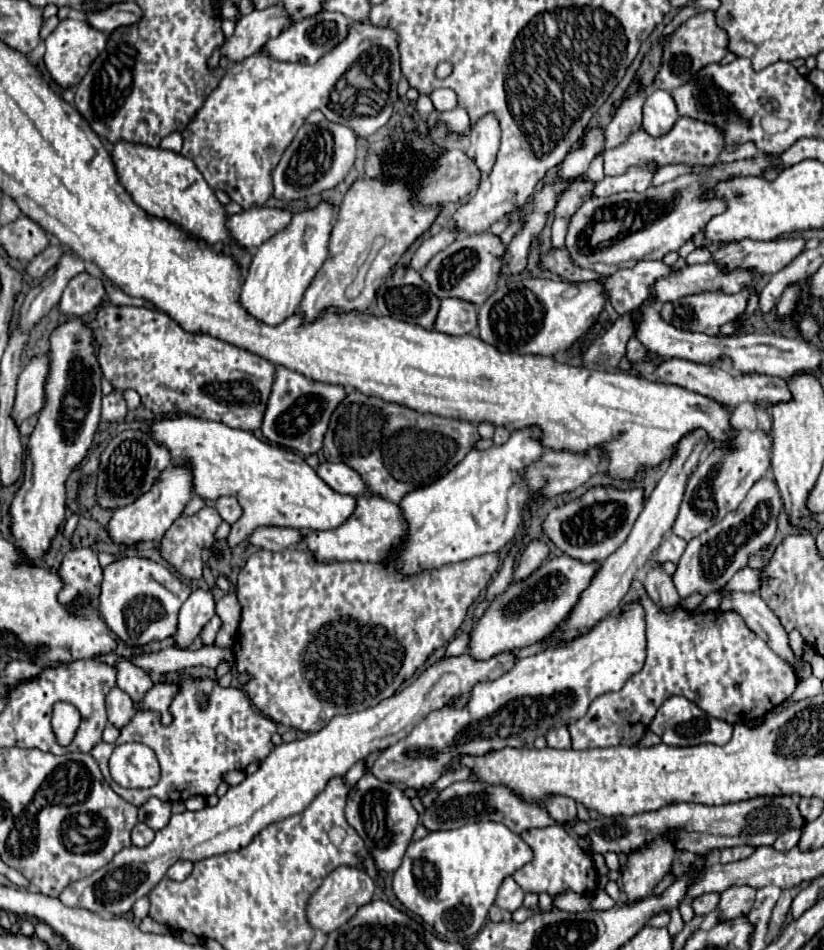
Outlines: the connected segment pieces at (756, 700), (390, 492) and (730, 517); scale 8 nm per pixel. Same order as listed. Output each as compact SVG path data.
M640 581L632 583L622 605L632 599L638 599L646 609L646 663L618 693L600 695L598 703L592 703L588 713L568 727L572 749L636 745L658 707L672 695L684 695L708 715L732 725L760 719L792 697L798 685L794 669L750 631L736 611L692 613L676 609L674 613L662 613Z
M352 391L332 415L332 423L324 439L324 457L326 461L346 463L360 473L370 493L392 503L400 503L406 493L428 487L444 477L468 455L470 449L474 449L478 441L480 435L474 423L454 421L432 413L416 413L404 405Z
M774 479L756 481L736 511L728 513L720 523L712 525L708 531L700 533L688 543L682 559L678 561L678 569L672 577L678 595L684 599L692 593L706 595L710 591L716 591L718 587L724 587L734 573L748 565L748 559L752 555L762 553L772 545L776 537L780 509L782 499Z

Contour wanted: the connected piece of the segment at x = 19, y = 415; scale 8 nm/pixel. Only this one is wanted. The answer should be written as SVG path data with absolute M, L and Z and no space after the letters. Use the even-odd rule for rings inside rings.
M34 357L18 377L12 419L20 425L44 405L44 379L48 375L48 357Z

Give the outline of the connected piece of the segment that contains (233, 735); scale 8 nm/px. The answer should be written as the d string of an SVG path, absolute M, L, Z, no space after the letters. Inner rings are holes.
M184 677L184 687L180 687L180 693L170 703L170 715L172 723L162 725L158 713L136 711L130 725L120 729L120 743L138 741L148 745L156 753L162 769L158 785L150 789L124 789L116 781L112 781L108 773L108 759L114 745L106 745L104 753L94 755L110 787L136 807L144 805L150 797L166 801L186 801L192 795L208 797L216 793L224 773L234 769L244 771L250 763L262 763L274 747L272 735L276 733L276 723L254 711L242 689L224 689L208 677L200 681L194 681L194 677Z

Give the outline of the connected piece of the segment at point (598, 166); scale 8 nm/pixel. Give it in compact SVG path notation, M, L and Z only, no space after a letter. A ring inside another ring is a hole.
M598 153L598 155L592 159L586 177L592 179L592 181L600 181L600 179L604 179L604 173L602 173L602 153Z

